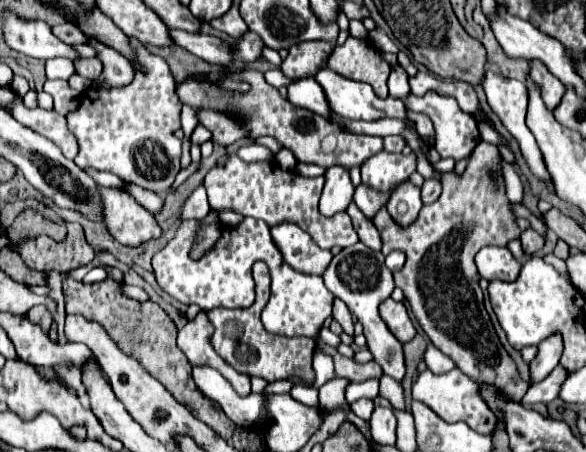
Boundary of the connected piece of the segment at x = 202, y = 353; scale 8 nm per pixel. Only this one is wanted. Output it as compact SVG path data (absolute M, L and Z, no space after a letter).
M204 312L178 330L177 344L192 366L207 365L219 371L233 386L237 393L250 394L250 376L236 372L230 364L224 362L215 352L210 337L214 328Z

